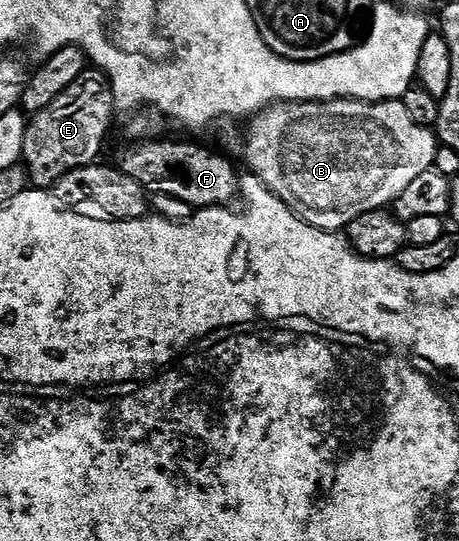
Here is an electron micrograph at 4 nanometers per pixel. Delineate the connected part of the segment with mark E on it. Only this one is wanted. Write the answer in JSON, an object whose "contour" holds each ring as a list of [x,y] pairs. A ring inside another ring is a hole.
{"contour":[[[81,77],[70,85],[63,95],[58,96],[49,107],[35,112],[28,119],[28,128],[24,138],[23,166],[26,168],[28,178],[37,188],[48,189],[56,184],[66,173],[95,164],[100,155],[100,146],[108,135],[108,103],[110,107],[110,87],[103,78],[88,79]]]}

